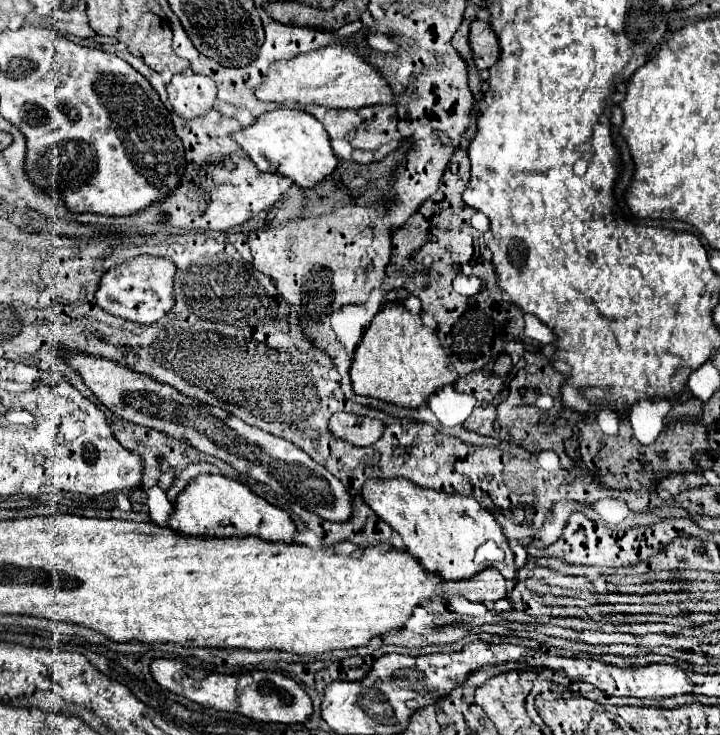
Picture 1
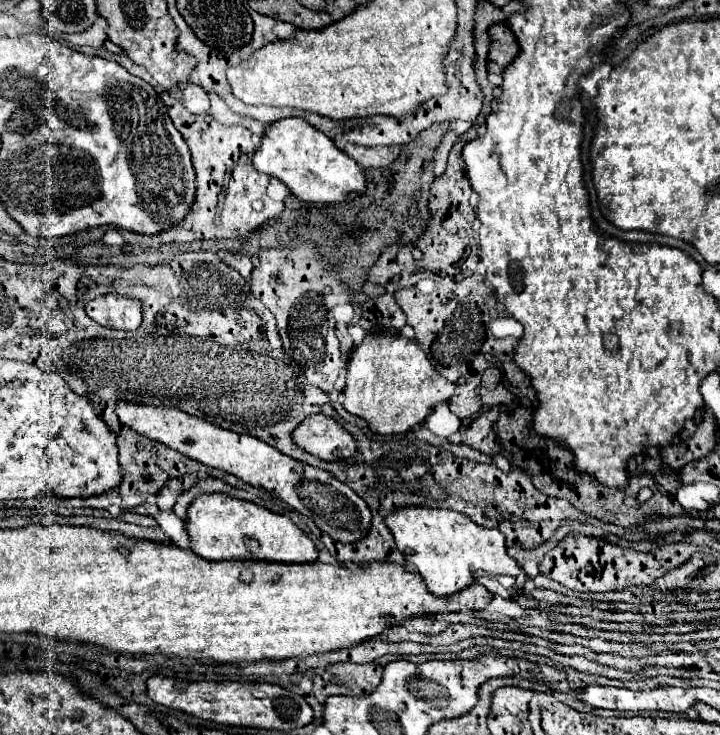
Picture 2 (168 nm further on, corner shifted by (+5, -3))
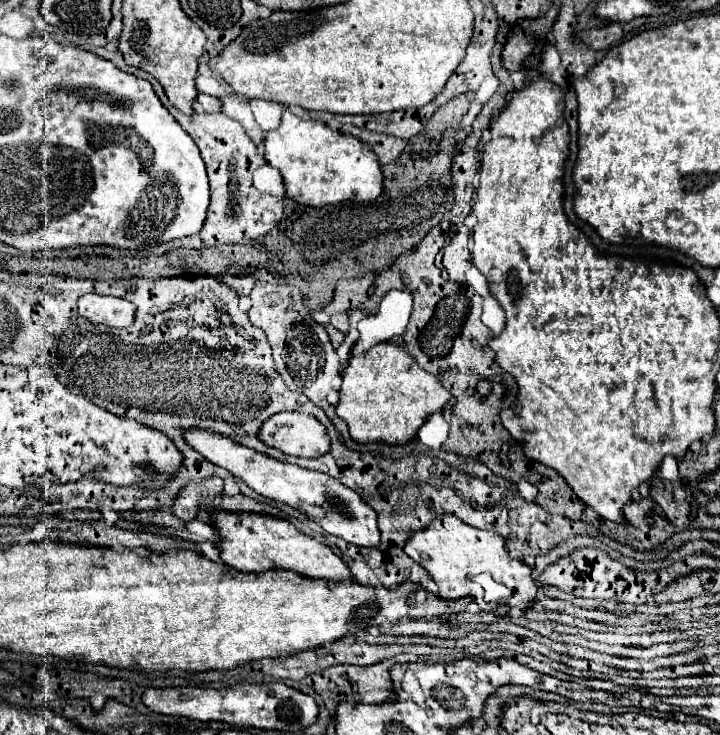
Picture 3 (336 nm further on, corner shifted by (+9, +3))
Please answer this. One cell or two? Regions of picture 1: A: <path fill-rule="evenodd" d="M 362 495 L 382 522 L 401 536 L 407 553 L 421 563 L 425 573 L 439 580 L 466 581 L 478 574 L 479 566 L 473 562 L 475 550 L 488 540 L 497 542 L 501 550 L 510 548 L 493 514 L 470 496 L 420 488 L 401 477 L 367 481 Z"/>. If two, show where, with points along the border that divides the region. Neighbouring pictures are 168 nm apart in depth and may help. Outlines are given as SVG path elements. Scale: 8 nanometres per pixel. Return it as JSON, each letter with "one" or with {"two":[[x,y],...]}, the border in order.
{"A":"one"}

